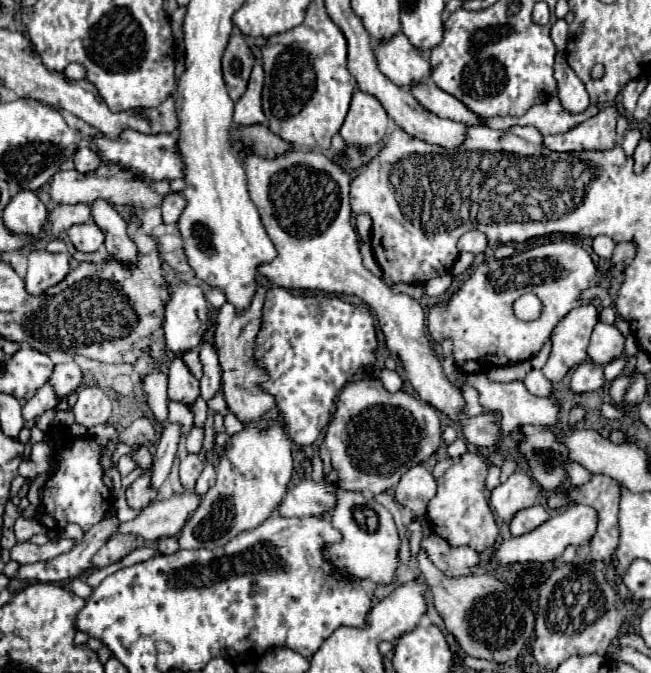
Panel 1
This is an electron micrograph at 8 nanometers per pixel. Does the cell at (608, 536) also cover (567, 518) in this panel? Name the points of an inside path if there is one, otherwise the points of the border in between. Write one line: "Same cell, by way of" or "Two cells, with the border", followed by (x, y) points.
Two cells, with the border (552, 511), (557, 511), (569, 503), (583, 503), (596, 509), (598, 512), (598, 528), (587, 549)

